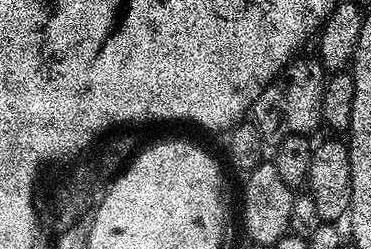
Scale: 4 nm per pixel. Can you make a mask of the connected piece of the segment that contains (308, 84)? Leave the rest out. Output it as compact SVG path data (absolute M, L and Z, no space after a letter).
M301 56L290 62L281 71L281 75L261 93L259 100L255 100L251 111L251 122L261 133L262 143L276 144L287 136L296 134L309 136L316 126L322 125L321 109L327 71L320 61L310 58Z

